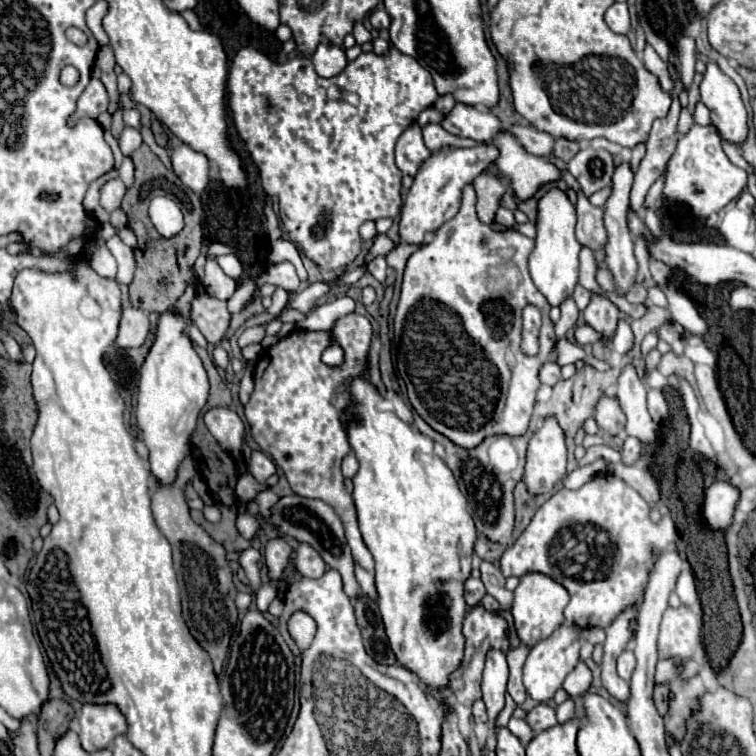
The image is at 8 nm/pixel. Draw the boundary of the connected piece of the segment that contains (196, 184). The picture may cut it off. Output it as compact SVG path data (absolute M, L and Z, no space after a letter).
M186 143L173 148L170 157L173 171L184 188L193 193L204 192L210 181L208 157Z

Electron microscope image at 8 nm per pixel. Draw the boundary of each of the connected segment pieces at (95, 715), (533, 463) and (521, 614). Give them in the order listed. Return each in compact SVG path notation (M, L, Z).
M84 703L80 711L80 741L82 747L92 753L102 747L108 747L116 735L126 733L126 717L122 711L112 705Z
M546 417L544 425L530 437L524 483L534 495L550 491L566 473L566 441L556 417Z
M526 573L520 577L520 585L514 589L514 605L512 615L516 623L516 631L522 643L536 645L538 641L552 635L552 631L564 621L564 607L570 601L570 593L558 581L550 579L542 573Z

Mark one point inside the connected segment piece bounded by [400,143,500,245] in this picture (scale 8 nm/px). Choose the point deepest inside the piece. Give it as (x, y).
(434, 198)

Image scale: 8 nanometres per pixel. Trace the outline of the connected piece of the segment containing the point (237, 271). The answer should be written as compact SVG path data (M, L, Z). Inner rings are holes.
M220 255L218 257L218 265L222 267L222 271L228 275L228 277L232 277L232 279L240 279L240 275L242 275L242 265L240 265L240 261L238 261L238 257L236 255Z

